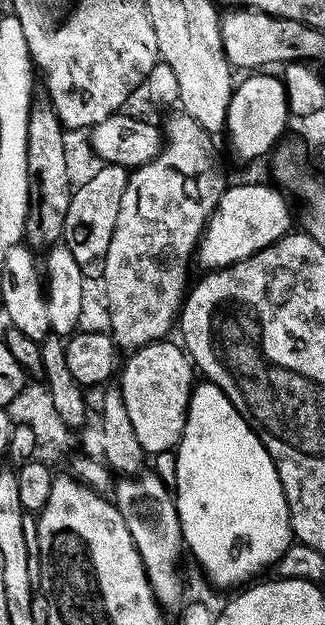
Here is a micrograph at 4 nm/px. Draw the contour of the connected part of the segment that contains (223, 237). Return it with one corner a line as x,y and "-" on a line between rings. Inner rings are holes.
241,183
238,187
226,186
219,197
205,231
201,235
195,259
204,270
229,267
255,253
278,243
283,236
290,234
295,215
289,212
290,200
276,186
264,187
261,183

